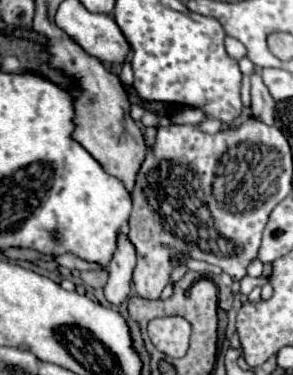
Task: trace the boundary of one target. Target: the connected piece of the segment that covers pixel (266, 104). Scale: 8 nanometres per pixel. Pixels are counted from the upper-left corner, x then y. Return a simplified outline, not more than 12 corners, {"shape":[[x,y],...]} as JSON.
{"shape":[[261,72],[251,74],[251,108],[265,124],[273,124],[275,100]]}

